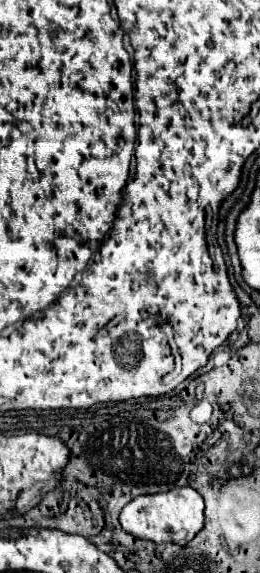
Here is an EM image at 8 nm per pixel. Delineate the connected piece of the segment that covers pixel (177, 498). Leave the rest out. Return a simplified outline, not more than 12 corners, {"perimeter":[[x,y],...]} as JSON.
{"perimeter":[[183,486],[137,496],[119,522],[141,540],[187,544],[203,496]]}

